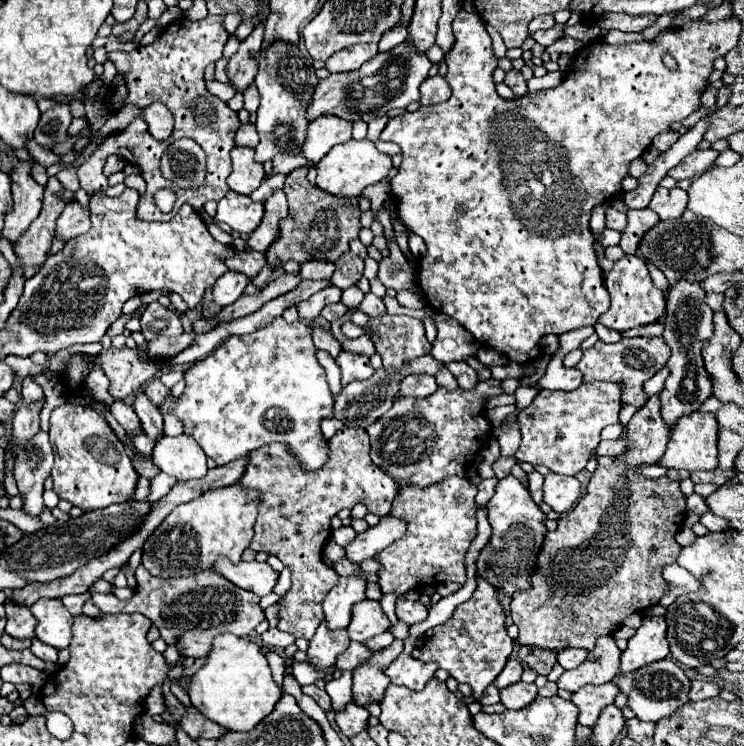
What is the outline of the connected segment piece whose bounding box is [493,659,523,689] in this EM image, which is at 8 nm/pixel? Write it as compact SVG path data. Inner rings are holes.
M509 659L507 665L505 665L505 669L503 669L503 671L497 675L497 679L493 681L493 685L499 687L499 689L509 687L509 685L513 685L513 683L517 683L517 681L521 679L521 673L523 673L521 663L519 663L517 659Z

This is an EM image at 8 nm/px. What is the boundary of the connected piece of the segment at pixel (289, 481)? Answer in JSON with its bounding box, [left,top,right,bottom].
[239,427,397,641]

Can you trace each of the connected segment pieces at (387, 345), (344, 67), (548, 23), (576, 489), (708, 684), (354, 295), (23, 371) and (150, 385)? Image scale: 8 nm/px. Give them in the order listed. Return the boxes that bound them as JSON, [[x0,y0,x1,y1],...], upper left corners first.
[[369,315,431,369],[325,43,377,73],[529,15,555,33],[543,475,581,513],[689,681,719,701],[341,287,363,309],[5,357,45,377],[143,377,169,405]]

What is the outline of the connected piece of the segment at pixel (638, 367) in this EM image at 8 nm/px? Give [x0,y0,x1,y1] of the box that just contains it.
[577,337,671,409]

